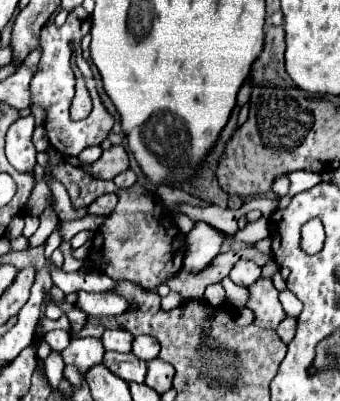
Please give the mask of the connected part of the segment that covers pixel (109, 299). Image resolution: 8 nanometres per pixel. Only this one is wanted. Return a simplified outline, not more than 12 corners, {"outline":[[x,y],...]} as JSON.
{"outline":[[78,292],[88,316],[120,316],[136,304],[120,294]]}

